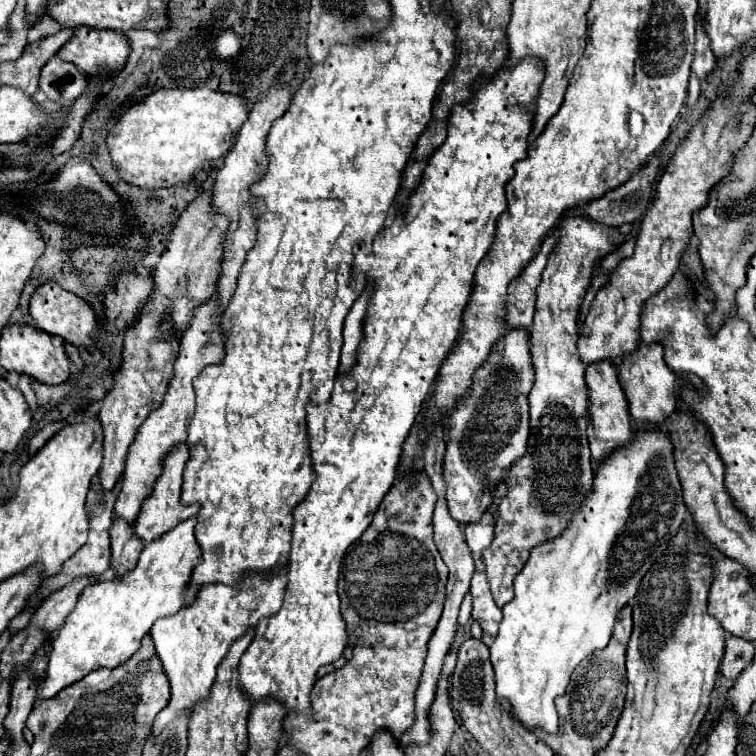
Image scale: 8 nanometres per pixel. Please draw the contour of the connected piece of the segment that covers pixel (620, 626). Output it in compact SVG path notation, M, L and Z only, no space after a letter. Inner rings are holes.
M626 606L618 616L618 622L616 622L616 628L614 628L614 638L620 644L628 644L630 634L632 634L632 608Z

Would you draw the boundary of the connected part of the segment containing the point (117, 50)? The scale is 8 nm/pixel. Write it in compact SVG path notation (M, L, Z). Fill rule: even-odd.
M80 26L60 48L58 56L76 64L84 74L96 76L120 72L128 62L130 50L130 40L124 32Z

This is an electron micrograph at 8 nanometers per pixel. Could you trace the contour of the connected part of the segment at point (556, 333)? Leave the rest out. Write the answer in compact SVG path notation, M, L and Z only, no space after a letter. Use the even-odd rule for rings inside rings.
M580 214L568 216L560 224L560 240L548 258L548 266L544 268L542 282L538 286L538 302L536 302L536 314L534 314L534 326L530 330L530 352L532 352L532 364L534 364L534 386L528 394L528 406L530 406L530 438L528 438L528 450L522 458L518 458L510 466L510 476L506 480L506 494L502 496L498 504L498 518L496 518L496 538L492 544L482 552L482 562L486 566L488 584L494 596L494 602L502 608L508 600L512 600L512 580L514 576L524 568L524 562L530 556L530 550L534 546L540 546L544 542L550 542L552 538L558 538L564 528L568 528L568 522L576 516L576 510L580 510L582 502L586 500L586 494L592 492L594 484L594 470L590 460L590 448L588 448L588 386L584 382L584 370L586 366L580 362L576 354L576 340L578 340L578 308L584 300L586 288L590 284L592 266L598 258L610 254L616 248L616 242L622 242L624 236L618 234L616 228L602 226L596 222L586 220Z

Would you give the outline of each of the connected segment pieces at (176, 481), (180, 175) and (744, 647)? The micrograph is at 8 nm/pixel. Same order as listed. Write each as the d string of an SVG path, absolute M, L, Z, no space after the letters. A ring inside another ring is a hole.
M186 444L176 446L176 450L172 450L172 454L168 454L168 458L164 460L164 474L162 474L162 478L158 478L152 496L146 498L146 502L144 502L144 506L140 510L140 516L134 522L134 532L142 540L144 546L148 546L150 542L154 542L156 538L160 538L162 534L166 534L168 530L176 528L180 522L184 522L184 520L188 520L188 518L192 518L192 516L198 514L200 506L196 506L196 504L182 506L180 504L182 472L184 472L186 462L188 462L188 446Z
M158 90L128 108L110 130L106 144L120 176L140 188L168 188L186 184L210 162L224 158L232 148L240 126L250 114L252 102L244 96L212 90ZM136 150L136 154L132 154Z
M730 636L726 640L726 652L722 658L722 676L734 680L752 660L754 646L748 640L742 640L738 636Z

